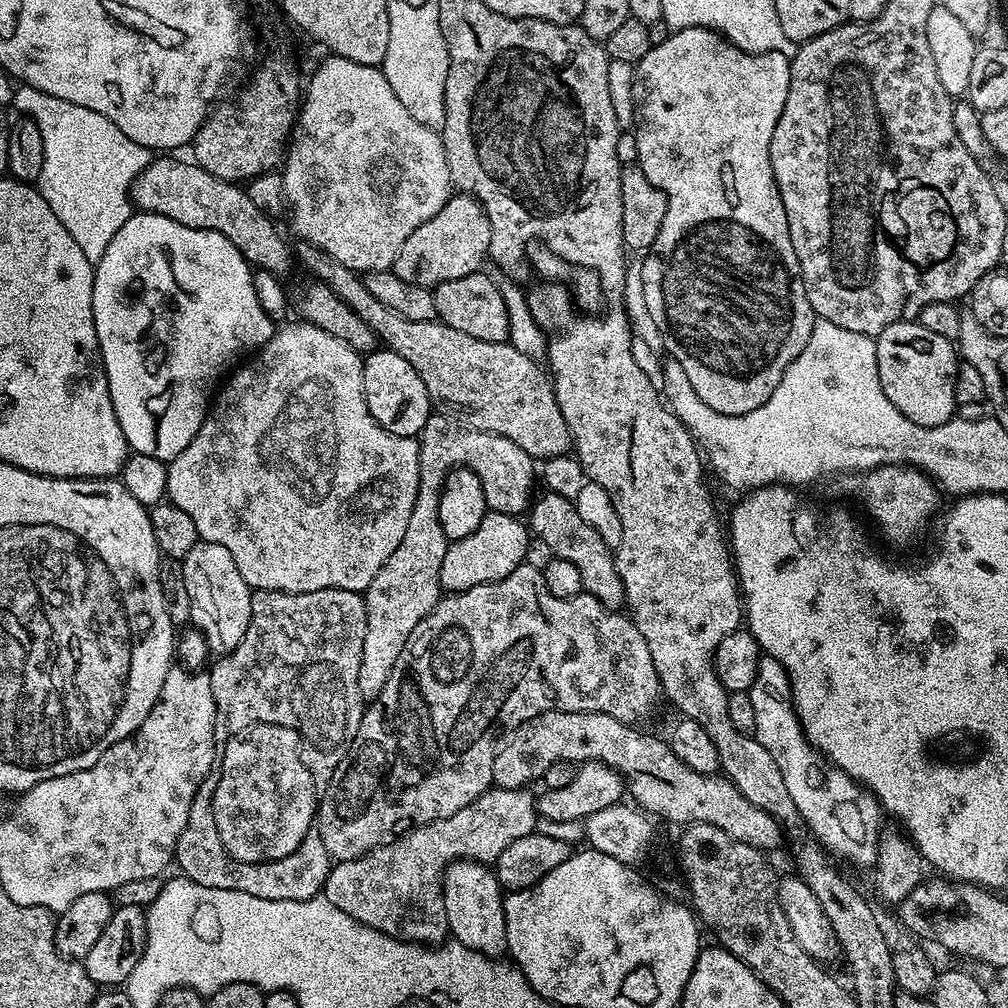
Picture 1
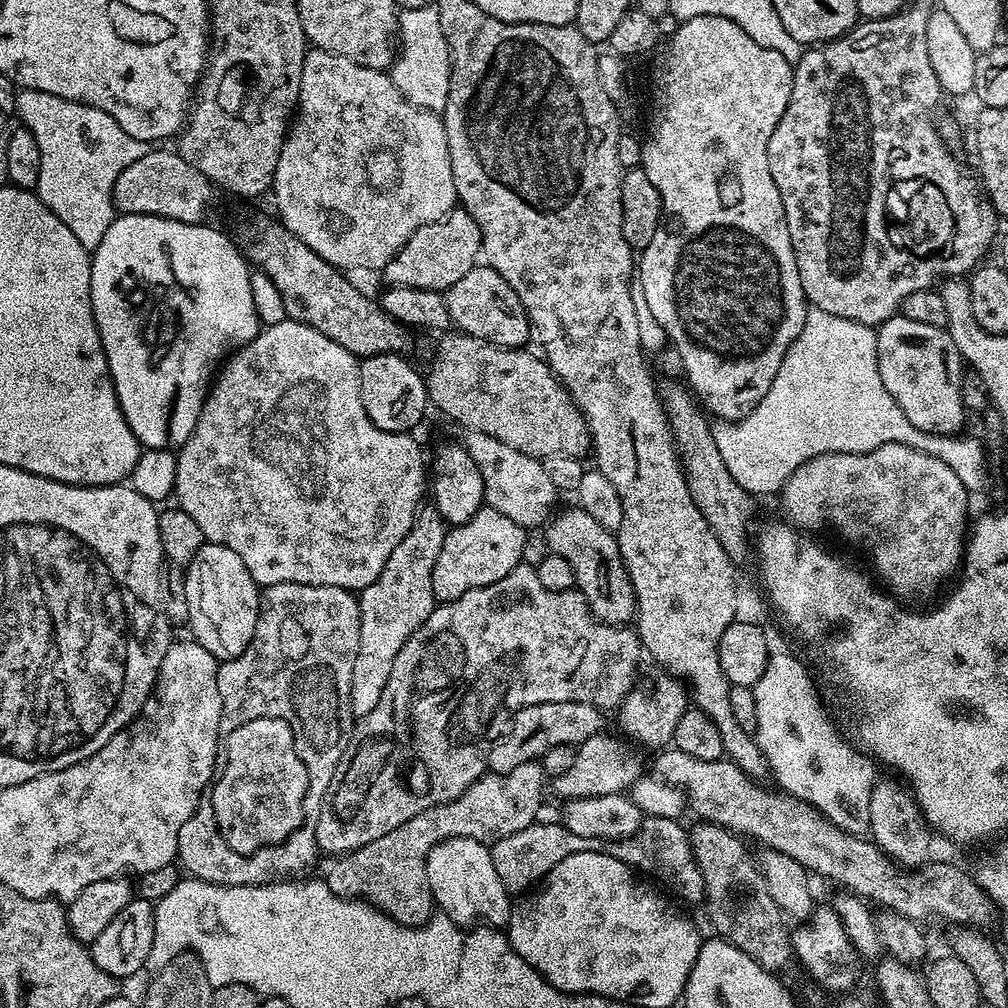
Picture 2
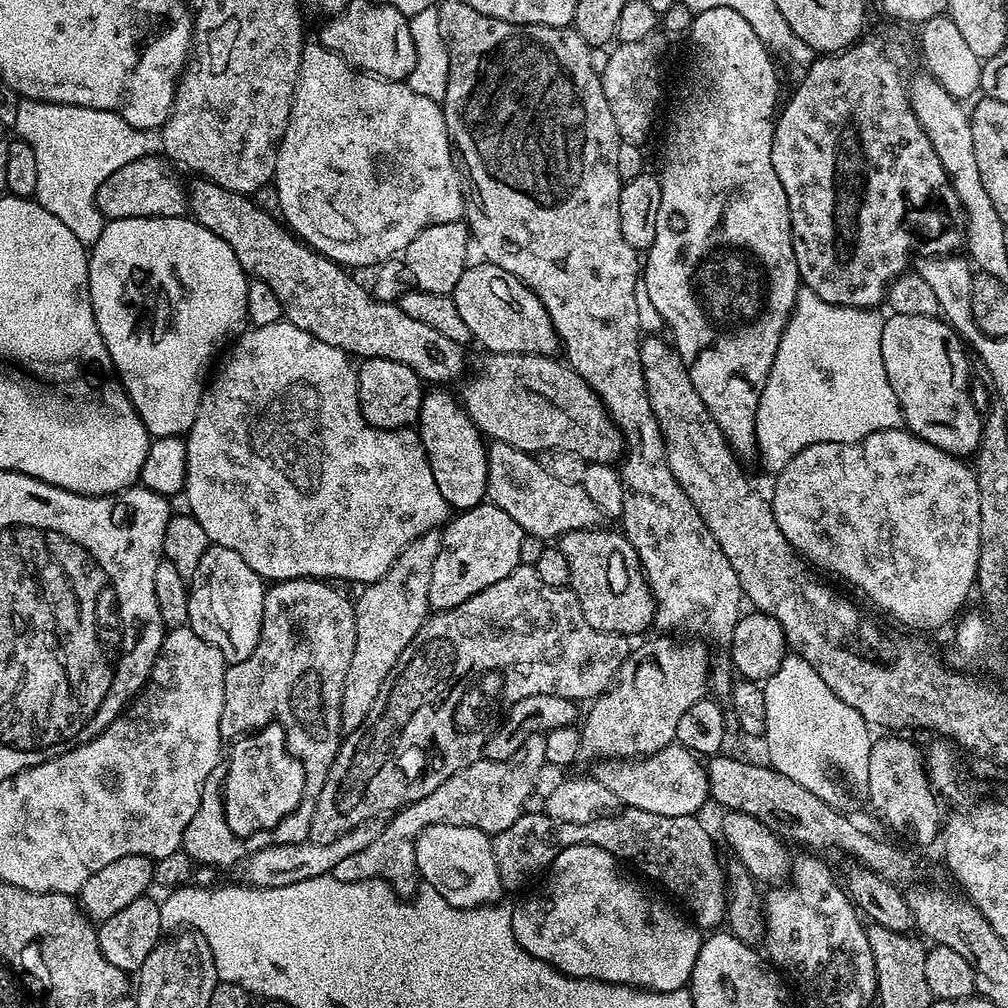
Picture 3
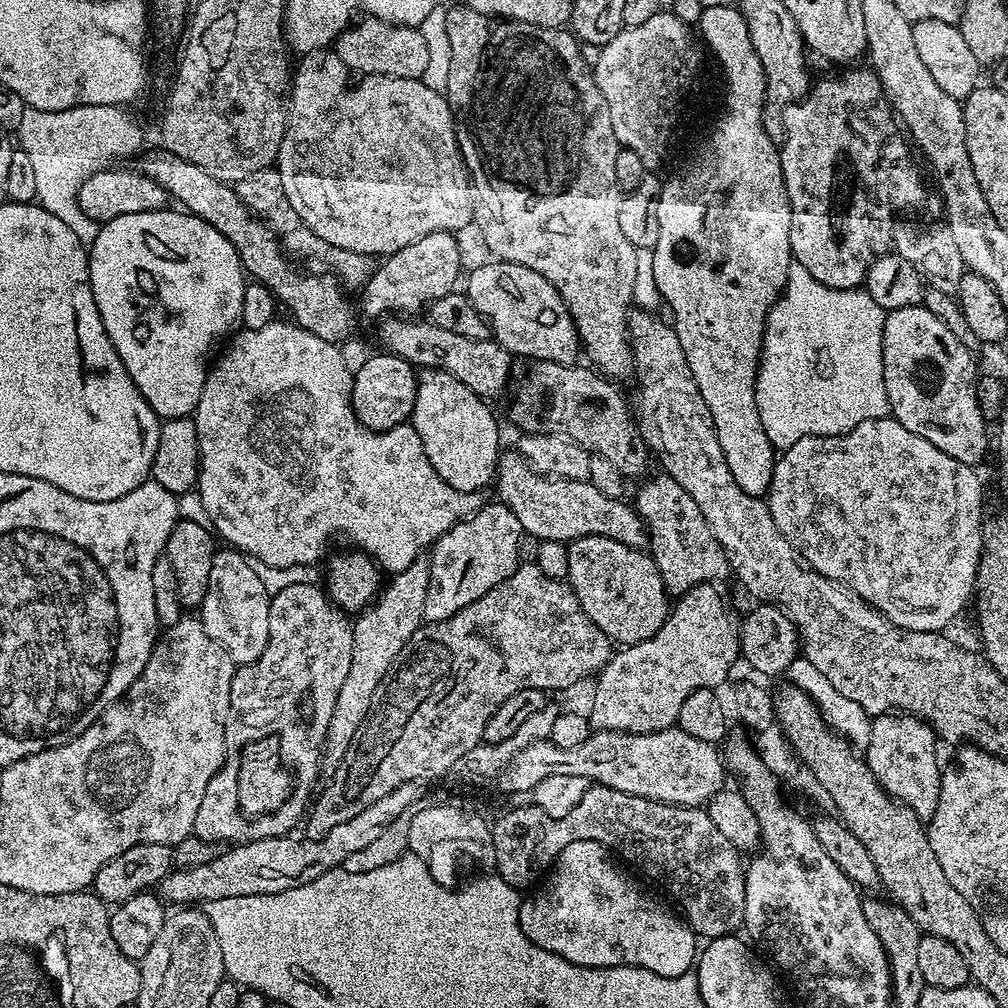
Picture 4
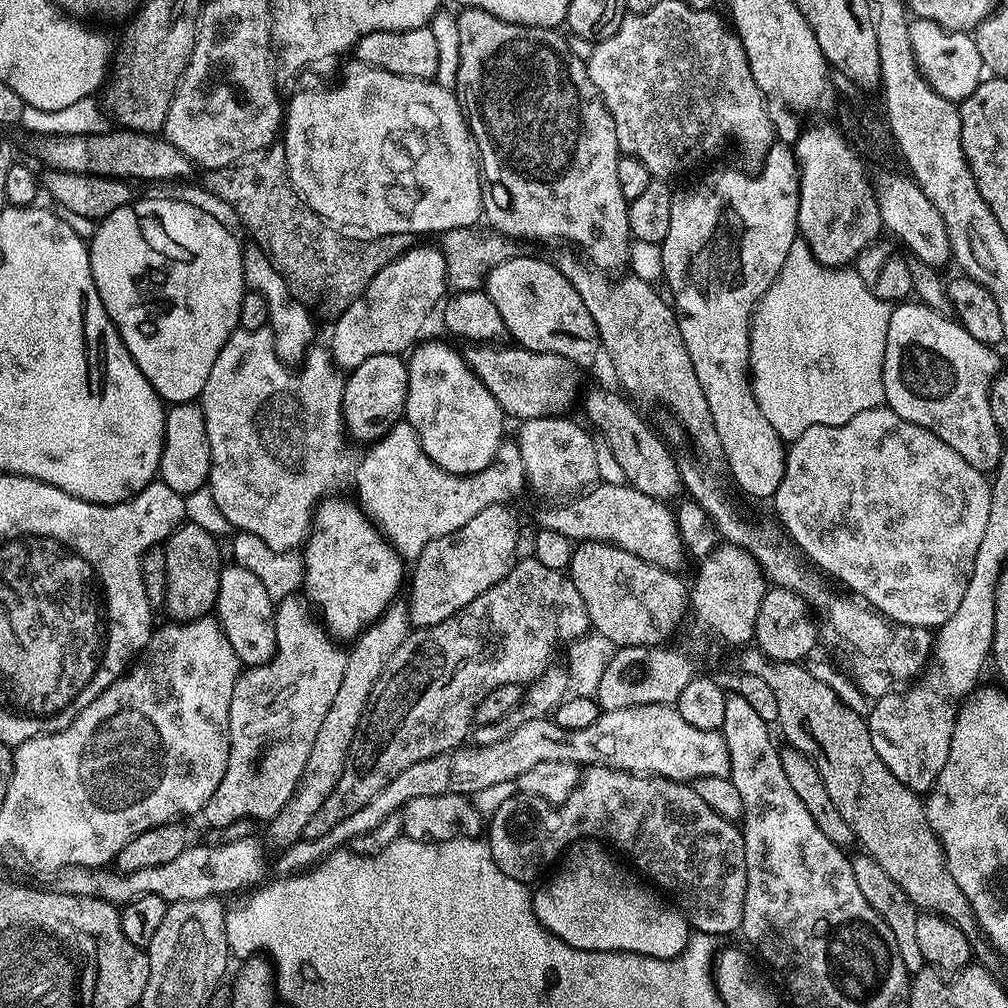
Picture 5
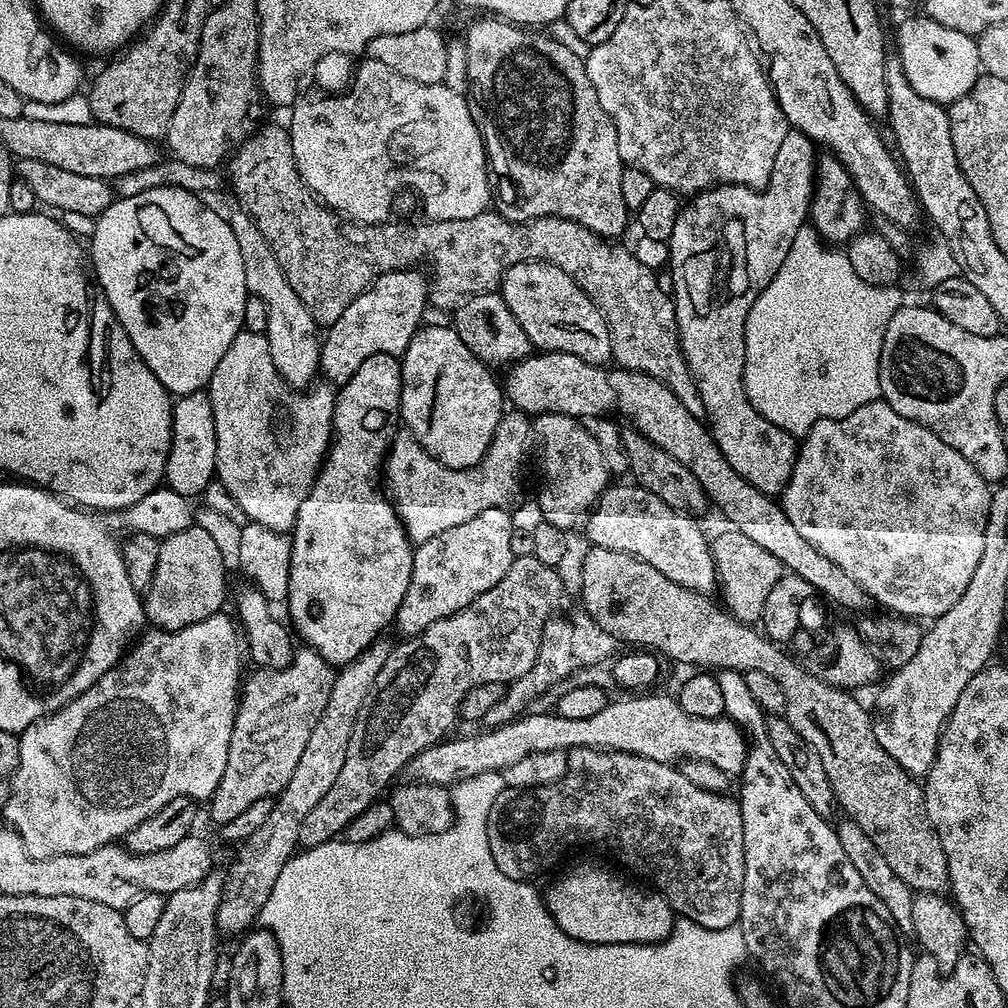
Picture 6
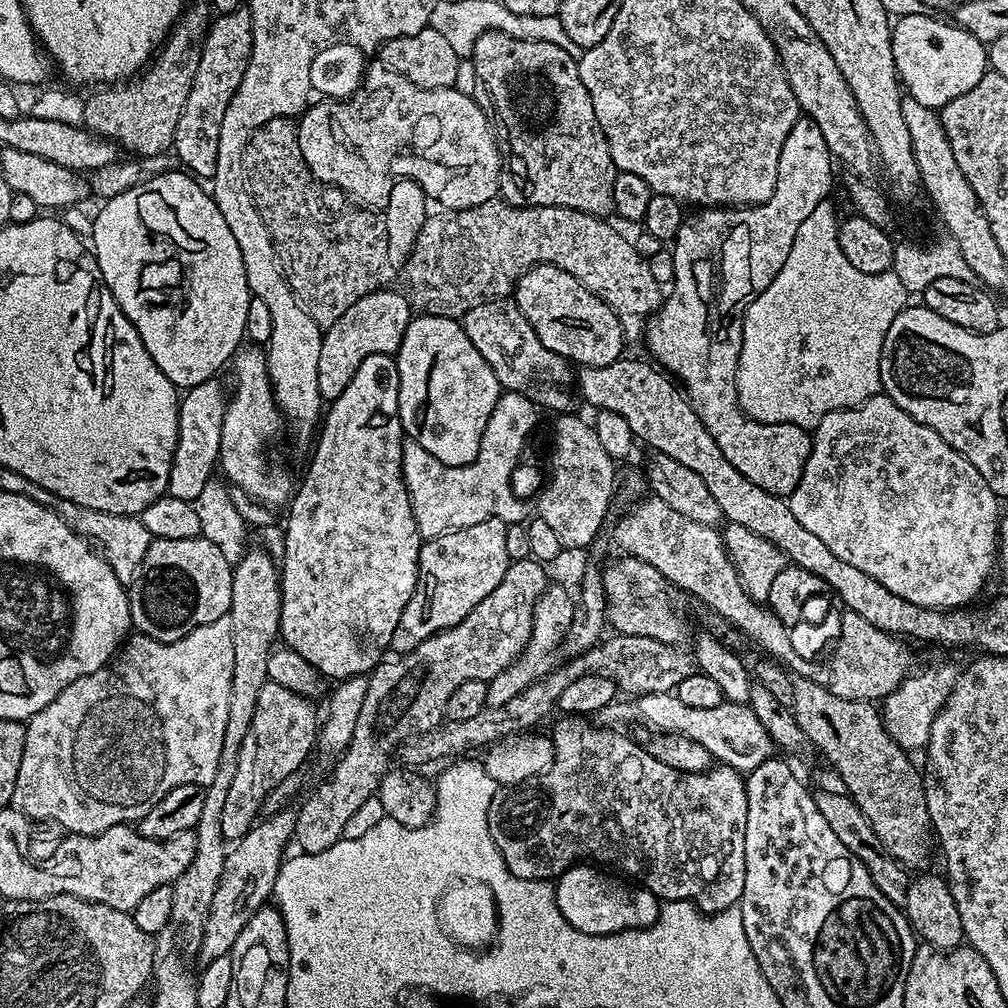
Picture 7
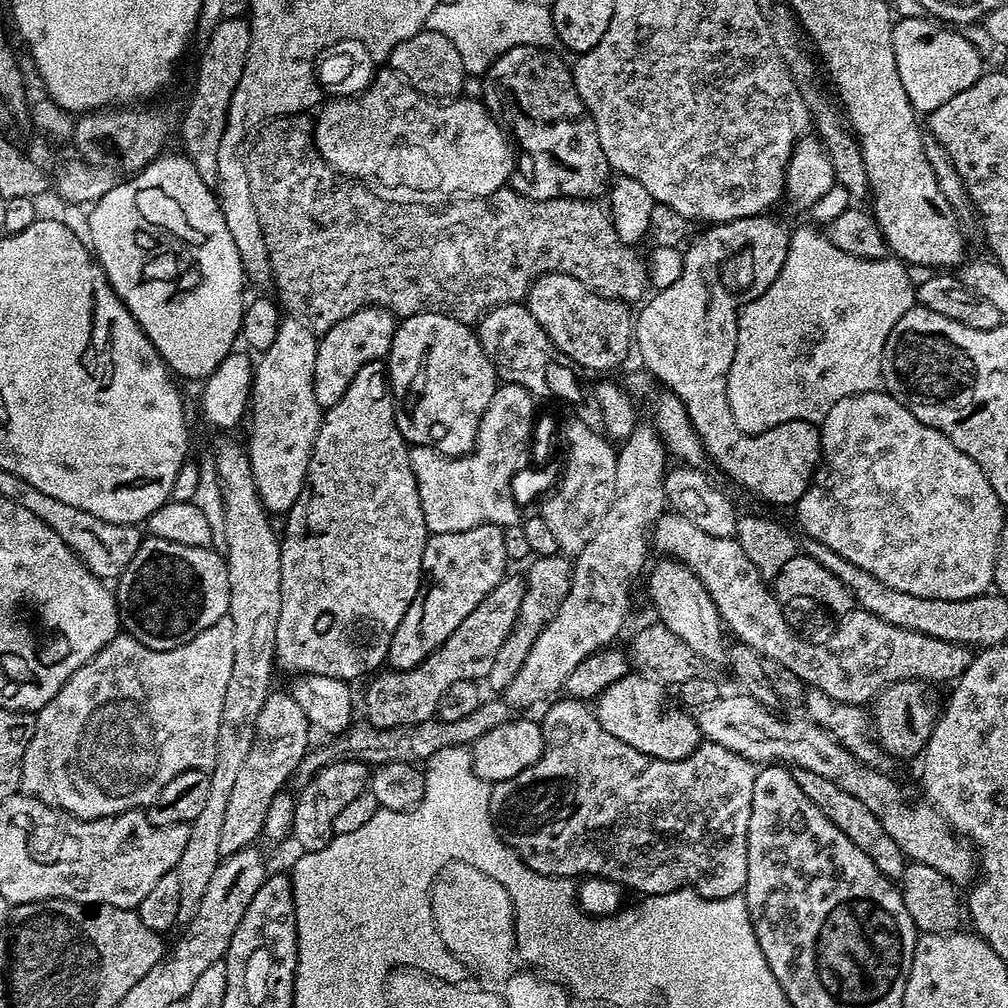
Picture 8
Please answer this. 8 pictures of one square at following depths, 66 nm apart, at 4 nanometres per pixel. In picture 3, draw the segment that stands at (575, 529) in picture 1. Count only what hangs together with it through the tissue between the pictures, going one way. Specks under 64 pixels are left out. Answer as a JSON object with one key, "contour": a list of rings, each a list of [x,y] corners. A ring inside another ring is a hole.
{"contour":[[[604,526],[574,530],[559,537],[558,546],[570,566],[569,585],[578,598],[586,622],[590,622],[594,630],[617,632],[619,636],[635,638],[639,632],[653,627],[656,618],[656,603],[648,580],[644,577],[644,571],[640,569],[638,554],[634,546],[630,546],[630,542],[624,537],[623,531],[607,532]]]}

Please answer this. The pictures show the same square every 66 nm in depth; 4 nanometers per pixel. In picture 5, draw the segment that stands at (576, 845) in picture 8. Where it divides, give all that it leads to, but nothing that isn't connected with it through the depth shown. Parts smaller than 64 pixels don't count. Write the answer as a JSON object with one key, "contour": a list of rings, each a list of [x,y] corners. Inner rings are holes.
{"contour":[[[592,766],[583,773],[580,787],[573,790],[566,802],[553,806],[535,796],[517,794],[499,804],[491,813],[490,819],[492,821],[488,820],[486,824],[488,849],[496,865],[510,878],[532,882],[547,864],[555,865],[561,853],[578,840],[607,842],[613,849],[621,848],[626,855],[632,856],[633,866],[638,871],[645,872],[649,876],[647,879],[661,893],[671,897],[675,907],[683,912],[697,933],[721,938],[727,932],[741,931],[746,898],[743,831],[733,821],[722,818],[722,814],[714,814],[714,810],[710,810],[695,787],[687,783],[645,778],[631,772],[617,772],[614,768]]]}

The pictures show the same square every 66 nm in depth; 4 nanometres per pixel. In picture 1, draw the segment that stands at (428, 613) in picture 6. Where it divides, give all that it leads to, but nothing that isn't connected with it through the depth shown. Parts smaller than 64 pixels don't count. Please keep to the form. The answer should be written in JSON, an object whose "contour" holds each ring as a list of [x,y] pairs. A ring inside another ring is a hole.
{"contour":[[[489,510],[474,534],[466,534],[466,538],[458,538],[449,543],[446,558],[442,558],[441,589],[448,594],[465,592],[479,584],[506,578],[506,574],[524,563],[529,539],[530,532],[523,519],[499,510]]]}

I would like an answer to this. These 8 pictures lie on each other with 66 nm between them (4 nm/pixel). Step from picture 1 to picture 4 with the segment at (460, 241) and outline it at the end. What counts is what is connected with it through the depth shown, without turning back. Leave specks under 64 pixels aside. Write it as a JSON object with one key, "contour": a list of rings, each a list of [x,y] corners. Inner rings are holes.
{"contour":[[[450,232],[426,234],[426,238],[418,238],[418,242],[410,242],[410,246],[402,246],[393,256],[381,259],[372,276],[364,284],[359,293],[364,303],[364,312],[368,316],[383,317],[385,314],[420,314],[431,306],[438,298],[446,298],[457,287],[456,279],[460,276],[460,244],[457,237]]]}

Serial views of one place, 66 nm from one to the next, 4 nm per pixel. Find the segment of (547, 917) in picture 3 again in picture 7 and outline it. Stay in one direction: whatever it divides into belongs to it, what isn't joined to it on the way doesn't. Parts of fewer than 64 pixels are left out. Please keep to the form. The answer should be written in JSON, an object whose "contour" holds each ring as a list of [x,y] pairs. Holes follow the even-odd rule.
{"contour":[[[588,862],[565,870],[555,881],[554,887],[562,916],[566,922],[570,922],[570,926],[574,926],[574,930],[582,934],[609,936],[631,928],[649,928],[655,924],[660,913],[661,901],[649,888],[625,882],[619,875],[609,874]]]}

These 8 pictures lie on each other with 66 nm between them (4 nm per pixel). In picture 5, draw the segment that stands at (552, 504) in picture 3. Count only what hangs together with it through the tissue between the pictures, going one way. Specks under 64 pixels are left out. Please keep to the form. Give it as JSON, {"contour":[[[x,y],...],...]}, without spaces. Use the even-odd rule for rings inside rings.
{"contour":[[[597,483],[567,502],[548,507],[552,508],[541,514],[539,527],[562,534],[570,541],[597,540],[613,544],[669,570],[679,569],[679,564],[686,560],[684,543],[676,525],[677,517],[668,510],[669,505],[642,494],[628,483],[622,486]]]}

